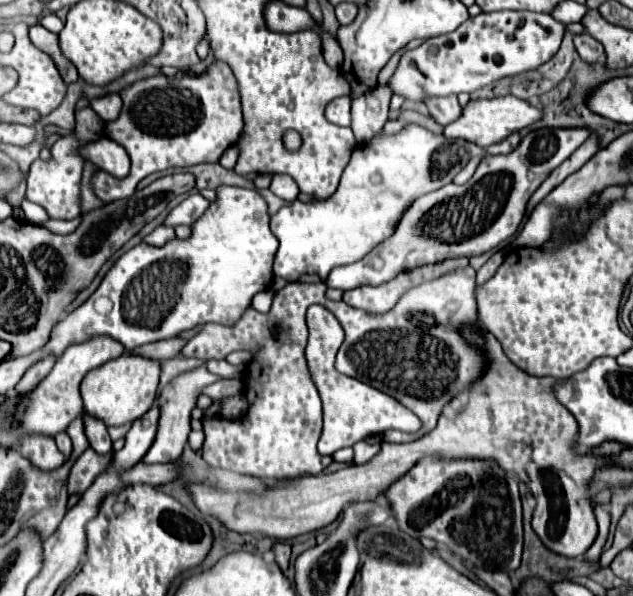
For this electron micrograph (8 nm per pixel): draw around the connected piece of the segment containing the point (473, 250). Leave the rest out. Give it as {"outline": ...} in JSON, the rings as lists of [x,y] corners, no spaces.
{"outline":[[[531,130],[523,136],[521,144],[509,152],[491,156],[487,154],[473,178],[465,186],[447,184],[435,192],[429,192],[421,198],[417,198],[411,208],[403,214],[395,234],[375,246],[365,258],[359,262],[353,262],[351,266],[341,266],[331,270],[325,284],[339,288],[339,290],[351,290],[363,284],[379,286],[383,282],[389,282],[397,276],[397,272],[441,262],[447,258],[459,258],[459,256],[479,256],[509,236],[515,234],[519,228],[527,202],[531,194],[539,188],[539,184],[565,160],[569,158],[589,136],[589,130]]]}

